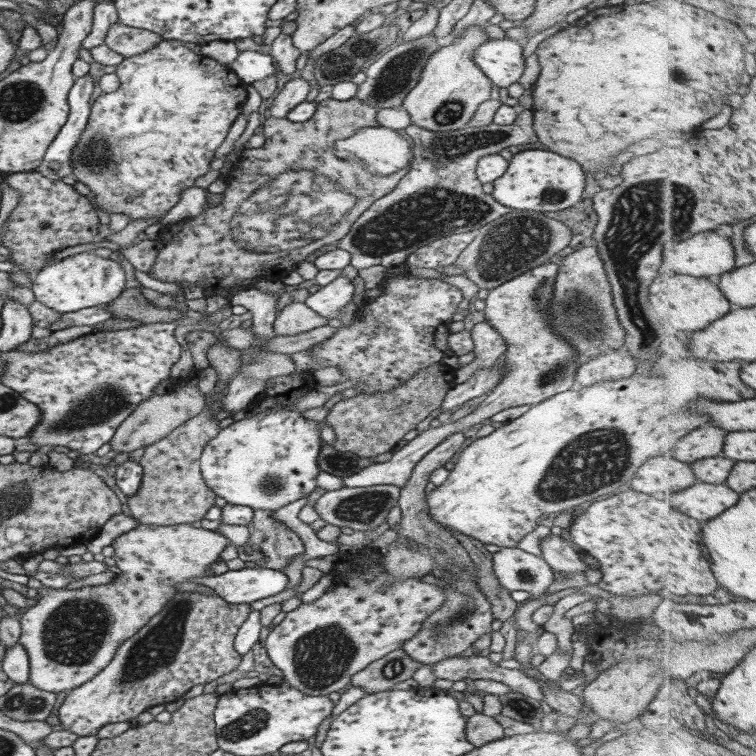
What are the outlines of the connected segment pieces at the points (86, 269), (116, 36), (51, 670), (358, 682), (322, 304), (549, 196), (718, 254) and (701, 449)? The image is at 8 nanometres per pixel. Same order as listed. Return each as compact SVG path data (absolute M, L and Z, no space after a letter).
M78 253L59 260L51 260L39 271L29 284L34 299L59 314L75 312L82 308L110 303L125 286L123 269L117 260L100 257L94 253Z
M117 21L115 24L109 24L109 28L107 28L105 36L103 36L103 44L125 58L151 50L162 39L153 32L140 28L131 28Z
M189 524L160 527L138 525L117 536L110 545L113 547L111 558L121 571L109 583L70 590L41 585L37 589L37 601L27 606L27 610L18 617L21 627L18 643L27 651L28 682L52 693L86 684L111 660L123 640L137 633L149 618L155 616L177 594L175 584L205 577L207 568L220 560L219 554L229 544L233 545L221 534L217 535L216 531L194 528Z
M397 648L355 672L349 686L359 688L365 694L389 691L396 683L411 679L413 672L419 670L421 665L407 656L402 648Z
M337 276L313 294L309 294L304 303L313 312L325 319L339 318L339 314L345 312L341 308L345 308L351 302L352 292L353 285L351 285L351 281L345 277Z
M528 149L513 154L505 172L492 182L491 196L501 206L513 210L557 212L579 201L584 180L585 174L575 160L548 150Z
M705 231L693 235L691 238L679 243L671 250L665 247L660 256L660 271L665 273L679 273L695 277L718 279L726 272L736 268L736 250L734 241L729 237L721 236L717 232Z
M707 426L707 428L693 430L680 440L677 450L672 455L688 464L693 464L702 458L709 458L709 456L722 455L727 434L729 432L719 426Z

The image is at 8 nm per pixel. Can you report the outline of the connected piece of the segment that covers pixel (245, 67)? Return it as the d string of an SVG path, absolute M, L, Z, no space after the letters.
M245 50L237 52L238 56L228 68L236 75L236 78L243 81L245 85L251 82L263 80L268 76L275 76L276 66L274 61L267 54Z

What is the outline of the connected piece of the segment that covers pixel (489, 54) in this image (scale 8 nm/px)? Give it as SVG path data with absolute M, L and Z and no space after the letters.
M506 37L487 39L475 47L470 58L491 83L498 88L507 88L520 78L524 70L521 48L521 42Z

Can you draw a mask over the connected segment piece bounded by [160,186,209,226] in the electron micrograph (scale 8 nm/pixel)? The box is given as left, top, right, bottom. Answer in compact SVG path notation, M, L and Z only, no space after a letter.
M193 186L181 190L179 202L167 212L167 215L163 215L163 218L160 219L161 224L163 226L178 224L181 220L187 220L187 218L201 215L209 209L209 204L206 202L207 197L205 196L207 196L207 191L203 188Z

